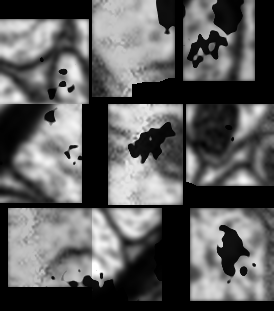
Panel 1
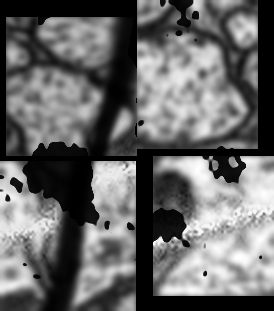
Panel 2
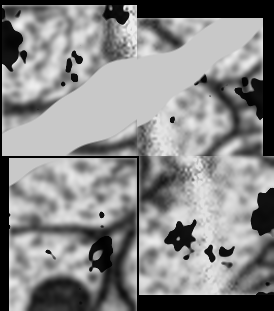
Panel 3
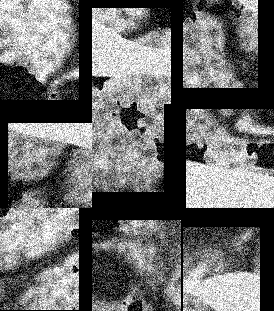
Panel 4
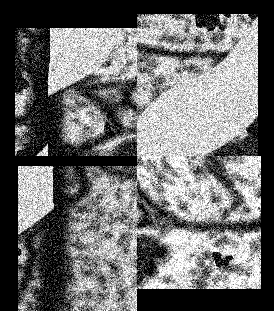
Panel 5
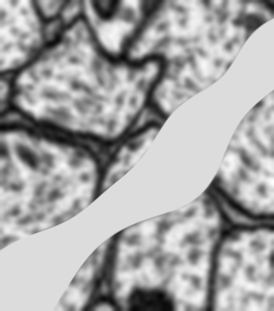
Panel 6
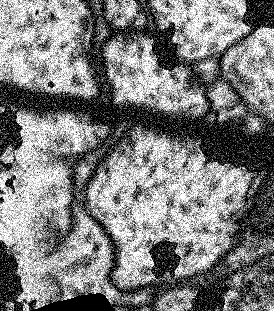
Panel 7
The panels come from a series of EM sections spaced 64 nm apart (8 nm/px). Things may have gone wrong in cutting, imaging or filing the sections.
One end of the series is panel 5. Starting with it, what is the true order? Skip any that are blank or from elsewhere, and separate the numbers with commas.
5, 1, 2, 6, 7, 4, 3

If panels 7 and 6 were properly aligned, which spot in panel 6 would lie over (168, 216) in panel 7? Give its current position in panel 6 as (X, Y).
(262, 118)

